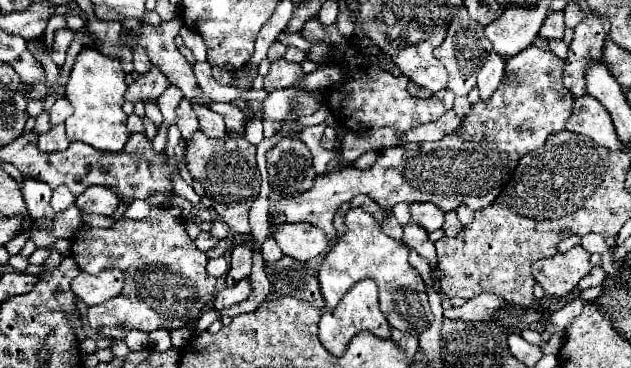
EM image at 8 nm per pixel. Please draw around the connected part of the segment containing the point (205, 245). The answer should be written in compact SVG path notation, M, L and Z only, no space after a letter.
M201 232L201 234L197 236L195 244L197 244L197 248L199 248L199 250L207 252L209 248L213 248L213 246L217 246L217 244L219 244L219 238L211 236L211 232Z

